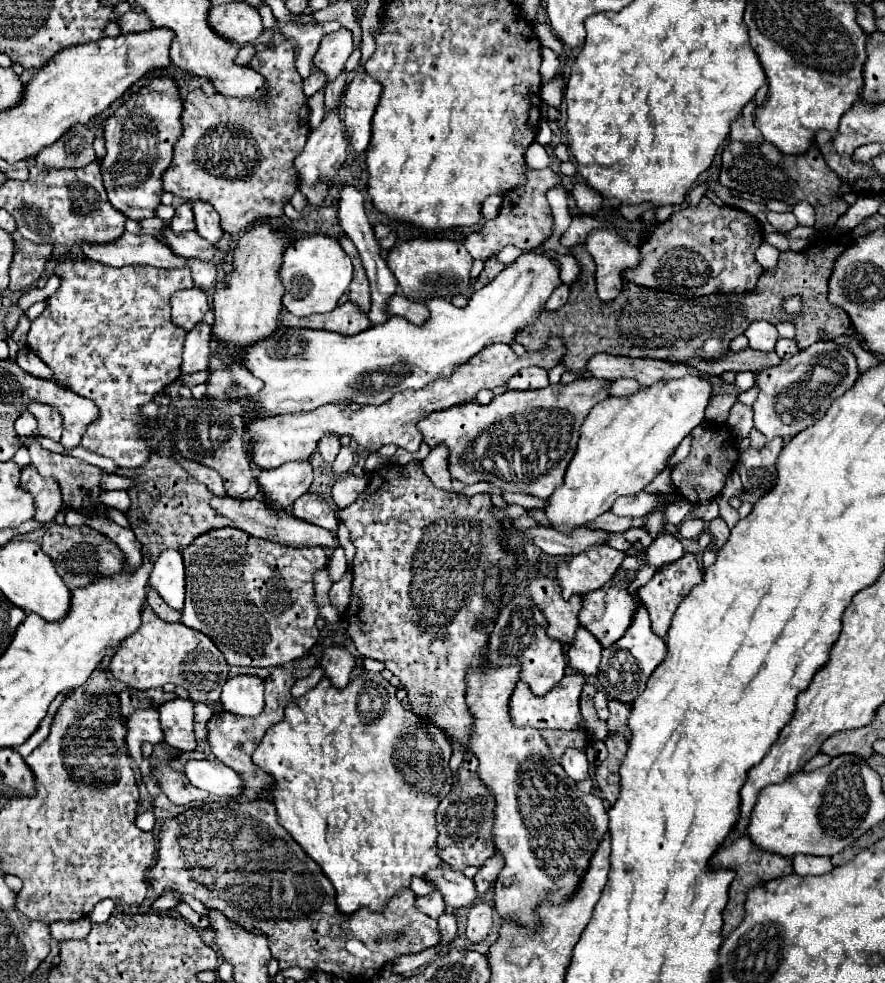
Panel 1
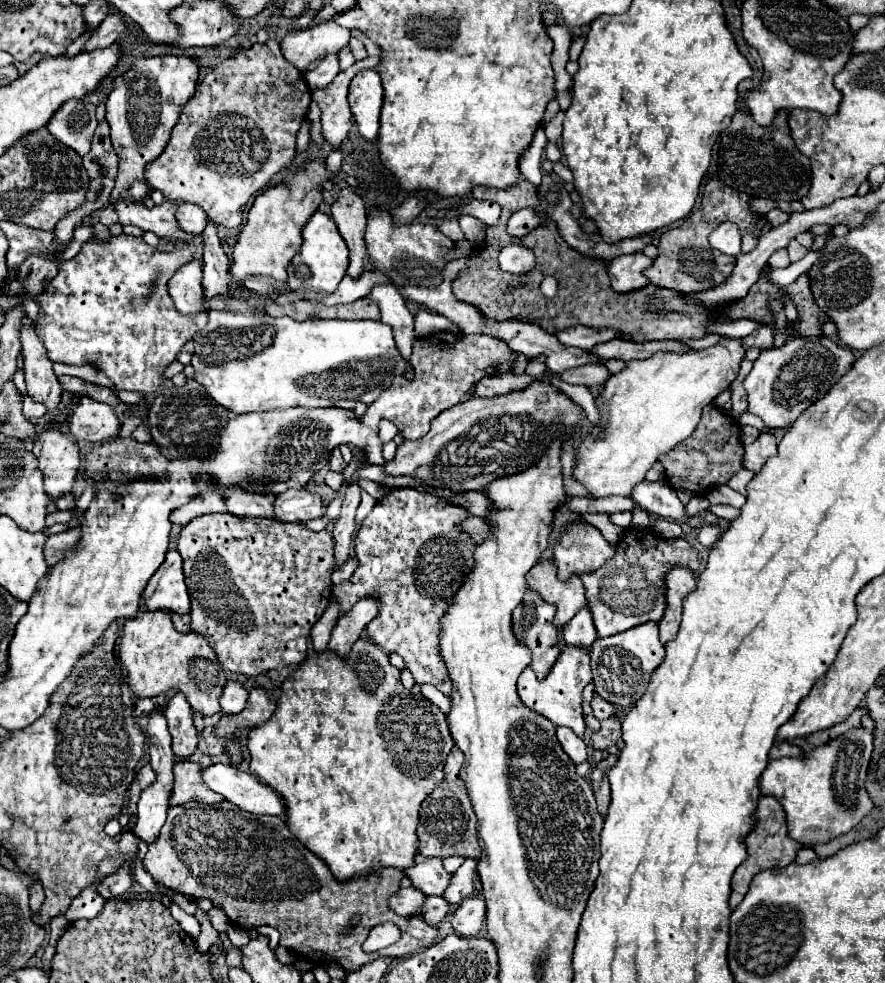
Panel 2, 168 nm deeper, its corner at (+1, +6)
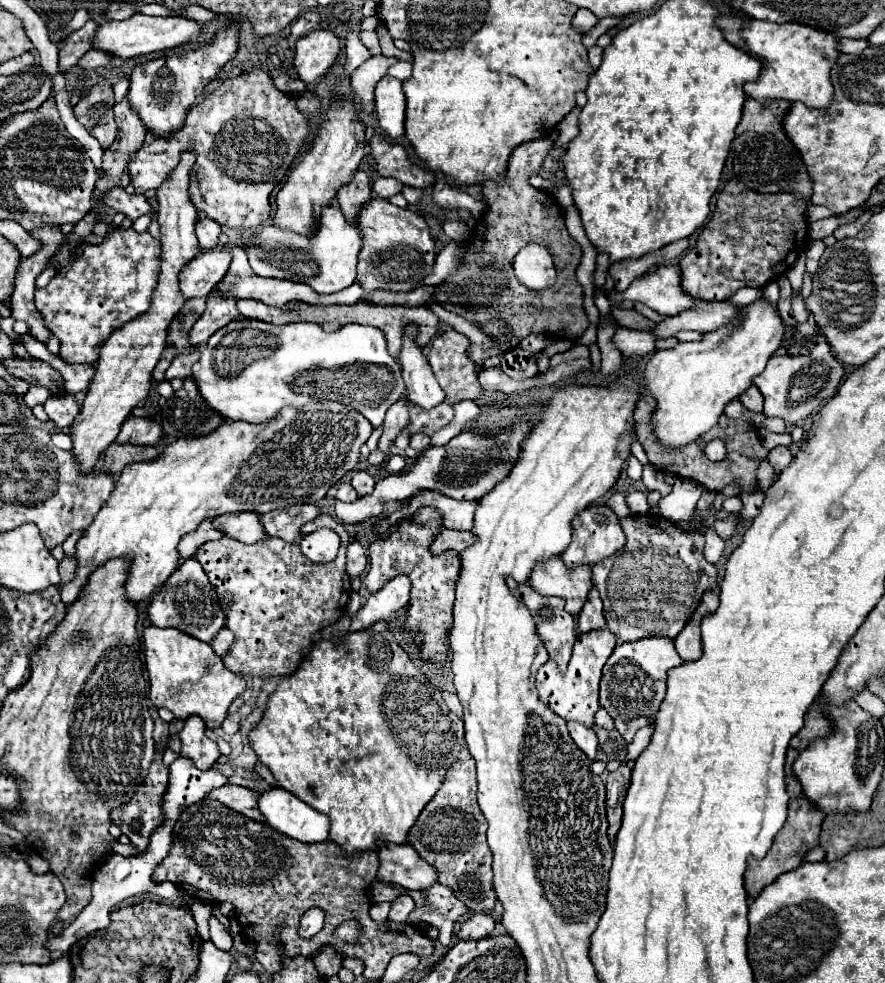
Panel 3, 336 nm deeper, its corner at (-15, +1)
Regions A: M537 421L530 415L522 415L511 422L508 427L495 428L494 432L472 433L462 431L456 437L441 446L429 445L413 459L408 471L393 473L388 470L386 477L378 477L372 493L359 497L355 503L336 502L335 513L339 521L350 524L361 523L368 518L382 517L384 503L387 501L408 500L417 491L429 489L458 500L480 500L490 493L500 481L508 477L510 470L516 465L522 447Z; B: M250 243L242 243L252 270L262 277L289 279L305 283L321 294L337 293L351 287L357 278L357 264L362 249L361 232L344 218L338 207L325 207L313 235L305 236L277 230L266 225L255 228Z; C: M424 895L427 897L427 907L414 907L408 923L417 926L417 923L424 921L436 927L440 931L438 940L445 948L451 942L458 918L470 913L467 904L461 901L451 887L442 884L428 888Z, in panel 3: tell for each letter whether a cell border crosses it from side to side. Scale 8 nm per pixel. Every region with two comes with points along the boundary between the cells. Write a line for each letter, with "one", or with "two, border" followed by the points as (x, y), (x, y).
A: one
B: one
C: one

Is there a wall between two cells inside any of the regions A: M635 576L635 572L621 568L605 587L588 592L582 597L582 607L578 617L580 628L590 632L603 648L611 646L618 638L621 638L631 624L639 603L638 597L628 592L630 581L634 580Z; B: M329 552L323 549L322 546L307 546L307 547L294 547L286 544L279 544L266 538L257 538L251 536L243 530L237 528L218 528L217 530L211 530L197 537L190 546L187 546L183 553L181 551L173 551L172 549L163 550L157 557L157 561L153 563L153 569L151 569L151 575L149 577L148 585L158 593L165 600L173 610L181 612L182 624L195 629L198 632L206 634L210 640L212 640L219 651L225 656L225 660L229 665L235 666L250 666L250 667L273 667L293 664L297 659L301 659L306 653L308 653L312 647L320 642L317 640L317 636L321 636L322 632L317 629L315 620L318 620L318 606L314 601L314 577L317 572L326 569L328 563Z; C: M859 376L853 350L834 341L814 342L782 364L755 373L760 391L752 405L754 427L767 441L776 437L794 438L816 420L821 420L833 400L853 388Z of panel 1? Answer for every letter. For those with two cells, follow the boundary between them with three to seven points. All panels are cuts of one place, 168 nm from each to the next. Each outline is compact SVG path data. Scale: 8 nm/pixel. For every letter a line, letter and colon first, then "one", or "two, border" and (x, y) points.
A: one
B: two, border (182, 553), (185, 573), (185, 595), (183, 607), (179, 610)
C: one

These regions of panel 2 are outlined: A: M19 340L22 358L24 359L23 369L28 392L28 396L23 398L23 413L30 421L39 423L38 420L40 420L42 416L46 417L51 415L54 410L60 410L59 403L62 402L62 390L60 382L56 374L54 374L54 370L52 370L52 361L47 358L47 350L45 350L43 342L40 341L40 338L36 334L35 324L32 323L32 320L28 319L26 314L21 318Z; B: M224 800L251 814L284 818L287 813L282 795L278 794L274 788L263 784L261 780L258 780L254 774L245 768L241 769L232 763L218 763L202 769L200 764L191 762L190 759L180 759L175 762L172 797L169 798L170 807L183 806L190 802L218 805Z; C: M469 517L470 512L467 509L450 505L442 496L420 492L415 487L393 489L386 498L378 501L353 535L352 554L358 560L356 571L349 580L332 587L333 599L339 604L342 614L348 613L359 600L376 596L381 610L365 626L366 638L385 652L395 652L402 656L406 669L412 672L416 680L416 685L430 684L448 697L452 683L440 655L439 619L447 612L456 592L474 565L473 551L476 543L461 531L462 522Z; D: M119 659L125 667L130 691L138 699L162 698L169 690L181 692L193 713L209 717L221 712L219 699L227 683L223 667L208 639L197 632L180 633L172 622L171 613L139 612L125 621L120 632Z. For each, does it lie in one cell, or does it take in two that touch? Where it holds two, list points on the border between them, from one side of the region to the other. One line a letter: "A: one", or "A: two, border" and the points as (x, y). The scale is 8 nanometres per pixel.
A: two, border (27, 396), (42, 403), (48, 414)
B: two, border (203, 769), (200, 772), (200, 777), (204, 783), (225, 799)
C: one
D: one

